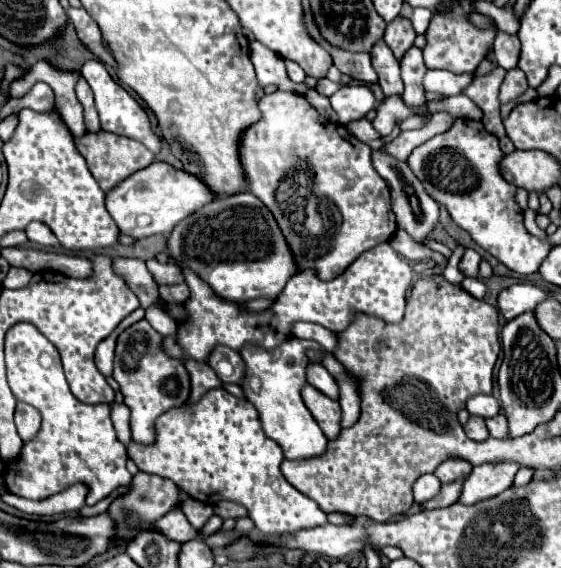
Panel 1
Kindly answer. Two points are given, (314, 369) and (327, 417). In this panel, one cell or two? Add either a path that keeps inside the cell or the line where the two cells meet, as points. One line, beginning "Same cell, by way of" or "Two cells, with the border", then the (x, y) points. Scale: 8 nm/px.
Two cells, with the border (307, 384), (316, 387), (324, 395), (339, 400)

